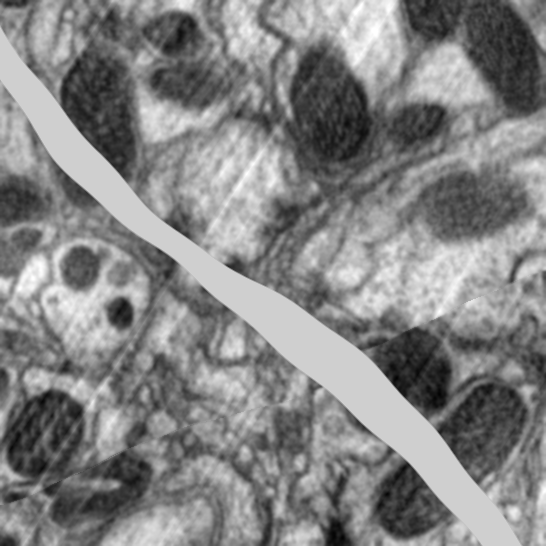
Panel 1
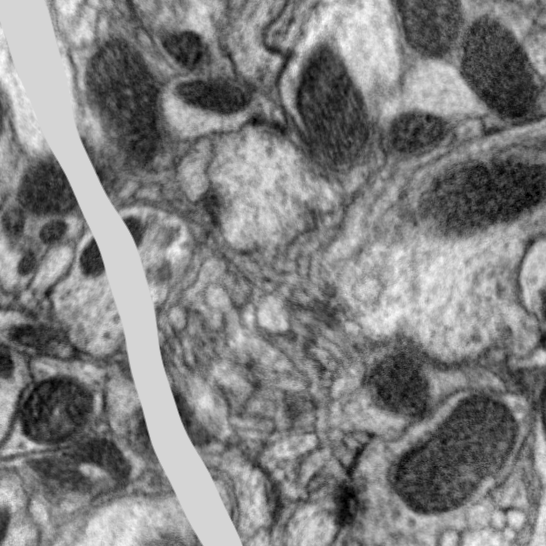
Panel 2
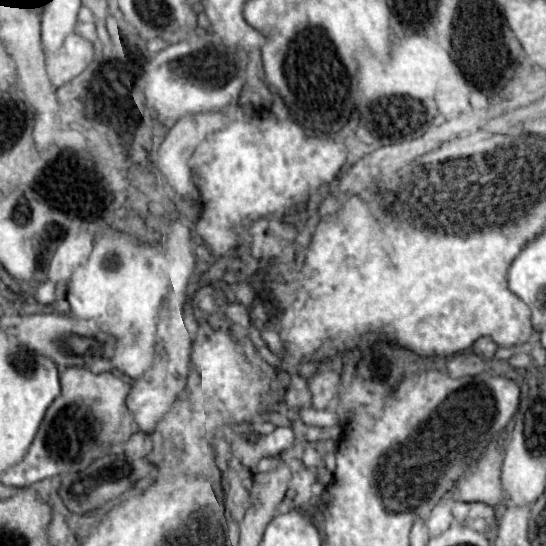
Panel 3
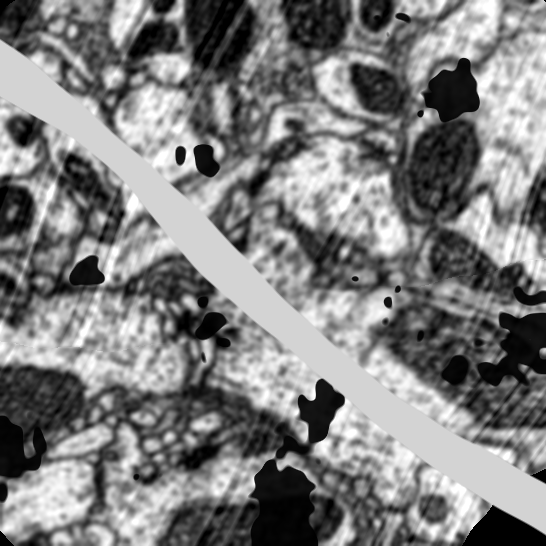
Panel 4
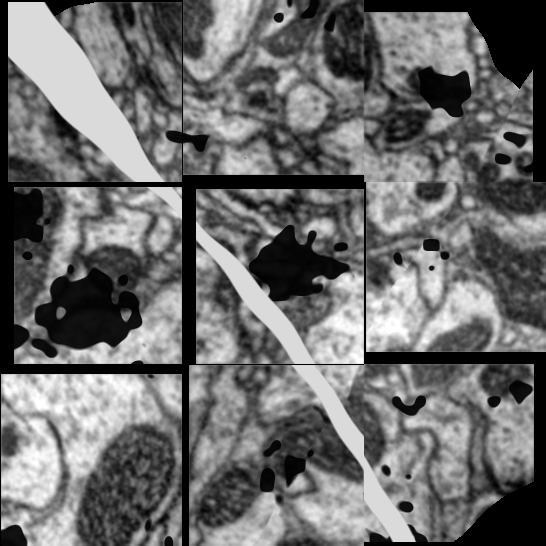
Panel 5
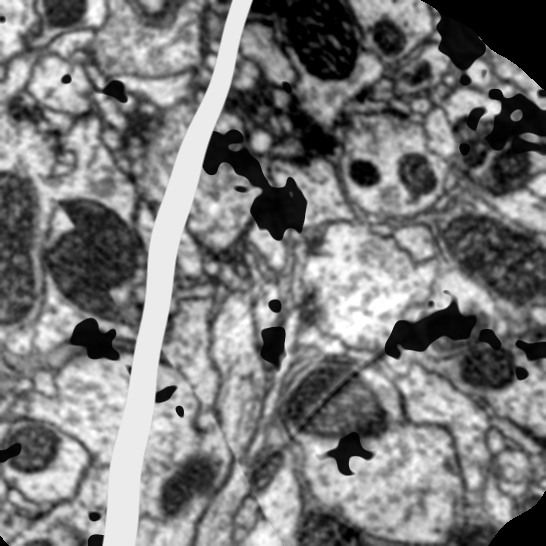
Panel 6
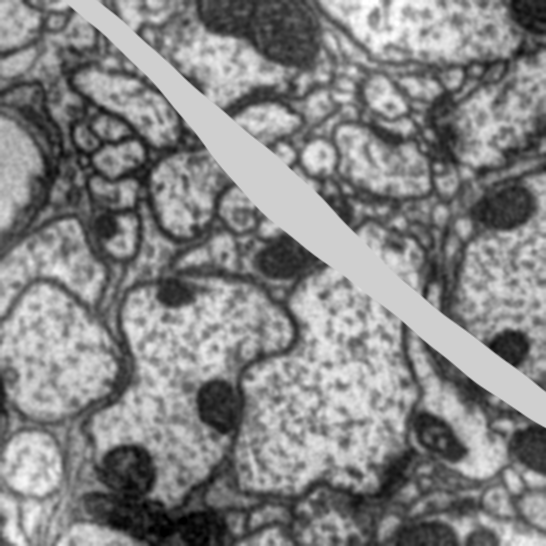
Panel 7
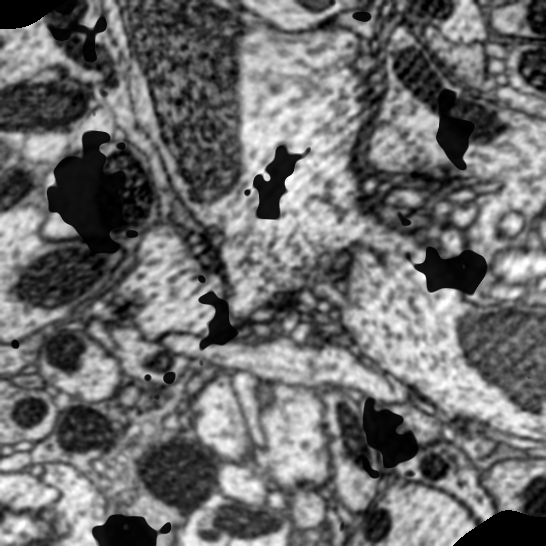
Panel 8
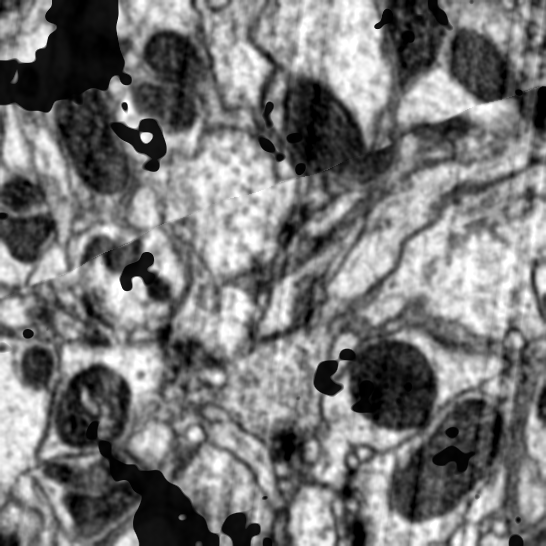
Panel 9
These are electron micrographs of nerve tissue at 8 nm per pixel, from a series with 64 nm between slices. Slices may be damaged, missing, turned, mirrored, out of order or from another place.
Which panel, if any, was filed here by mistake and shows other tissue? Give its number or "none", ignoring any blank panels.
7

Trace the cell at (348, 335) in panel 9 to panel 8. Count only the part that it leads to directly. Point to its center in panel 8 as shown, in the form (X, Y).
(409, 197)

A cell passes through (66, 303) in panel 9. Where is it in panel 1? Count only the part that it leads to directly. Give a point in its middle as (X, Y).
(19, 308)

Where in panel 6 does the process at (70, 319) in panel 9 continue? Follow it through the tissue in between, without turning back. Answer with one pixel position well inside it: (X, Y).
(384, 89)

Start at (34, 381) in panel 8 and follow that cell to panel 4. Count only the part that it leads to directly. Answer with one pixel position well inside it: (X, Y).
(410, 29)

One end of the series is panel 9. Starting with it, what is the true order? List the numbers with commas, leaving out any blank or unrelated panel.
9, 6, 1, 2, 5, 3, 4, 8

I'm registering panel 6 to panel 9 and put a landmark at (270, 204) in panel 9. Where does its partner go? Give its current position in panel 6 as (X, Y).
(338, 295)

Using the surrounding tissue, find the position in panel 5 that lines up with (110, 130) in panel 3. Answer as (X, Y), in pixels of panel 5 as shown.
(517, 260)

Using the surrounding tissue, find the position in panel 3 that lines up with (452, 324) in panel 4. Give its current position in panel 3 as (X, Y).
(405, 184)

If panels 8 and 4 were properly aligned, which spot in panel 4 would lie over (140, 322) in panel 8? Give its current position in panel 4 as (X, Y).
(350, 148)

